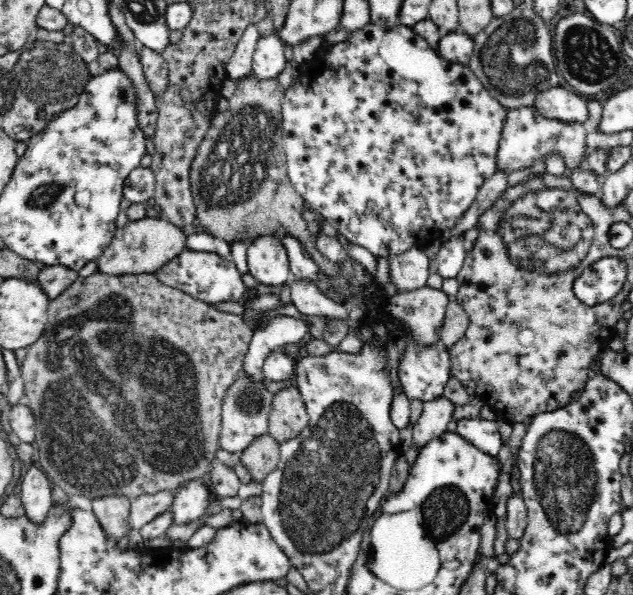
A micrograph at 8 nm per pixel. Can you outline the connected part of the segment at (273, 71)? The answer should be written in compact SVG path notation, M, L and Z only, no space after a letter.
M278 31L258 39L253 55L252 74L260 80L276 79L286 68L287 59L284 56L284 43Z

